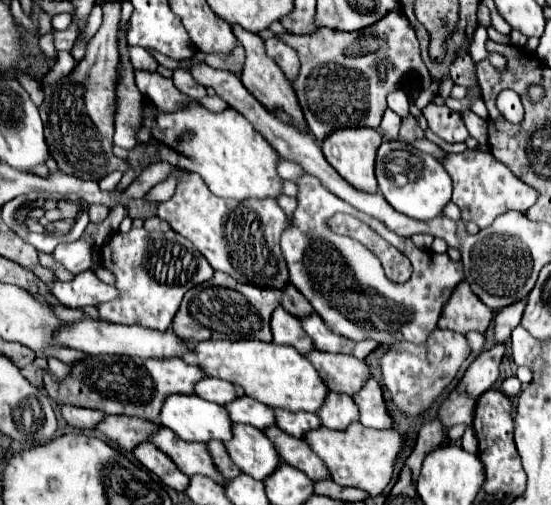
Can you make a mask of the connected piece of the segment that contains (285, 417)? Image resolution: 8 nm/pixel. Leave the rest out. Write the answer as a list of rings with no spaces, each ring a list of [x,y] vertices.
[[[275,409],[275,419],[277,419],[277,427],[283,429],[285,433],[293,435],[293,437],[303,437],[307,431],[319,427],[319,417],[315,413],[291,413],[285,409]]]

